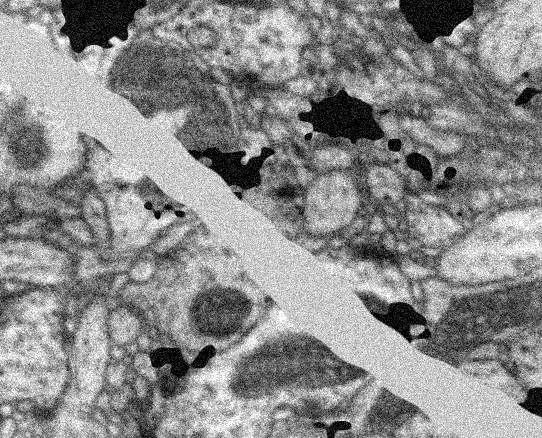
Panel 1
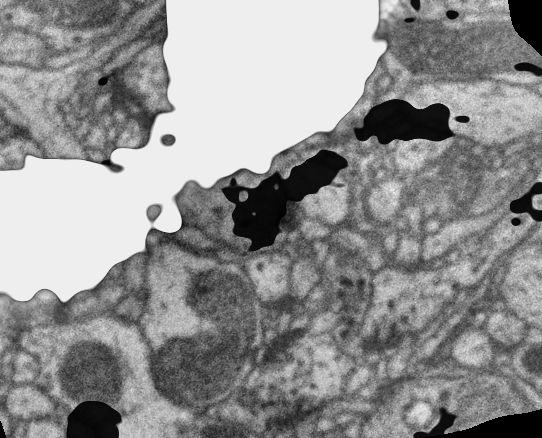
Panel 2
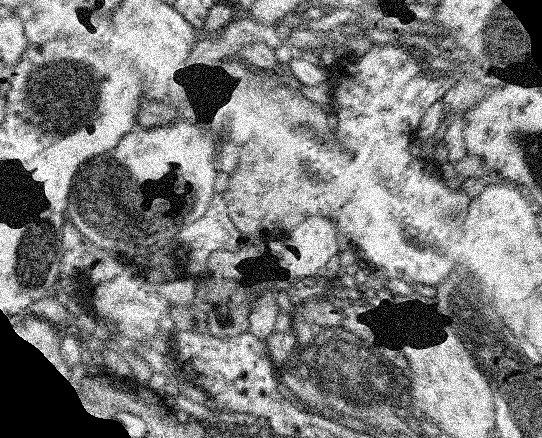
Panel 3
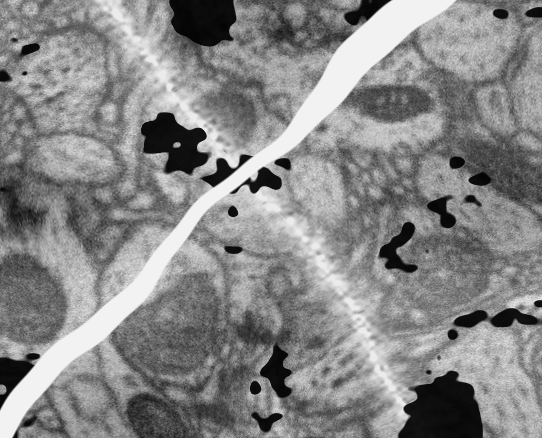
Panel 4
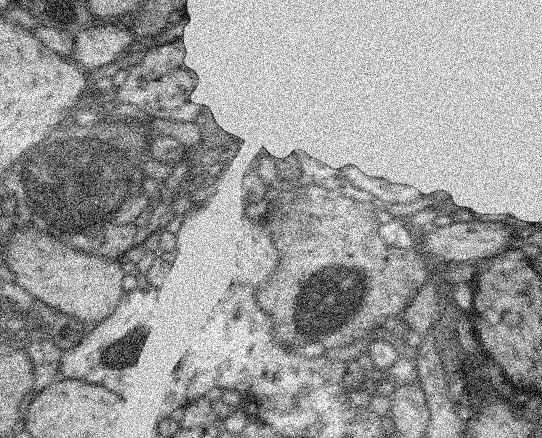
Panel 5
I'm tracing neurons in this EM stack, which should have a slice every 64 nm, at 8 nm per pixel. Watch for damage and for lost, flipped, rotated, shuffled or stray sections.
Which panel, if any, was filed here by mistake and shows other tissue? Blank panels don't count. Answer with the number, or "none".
none

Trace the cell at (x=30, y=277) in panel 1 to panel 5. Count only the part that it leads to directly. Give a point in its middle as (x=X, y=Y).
(x=468, y=240)

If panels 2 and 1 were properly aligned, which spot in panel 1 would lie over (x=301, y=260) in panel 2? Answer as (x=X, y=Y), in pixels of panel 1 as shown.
(x=288, y=153)

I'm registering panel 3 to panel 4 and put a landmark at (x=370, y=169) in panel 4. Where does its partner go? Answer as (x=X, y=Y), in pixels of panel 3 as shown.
(x=360, y=266)

